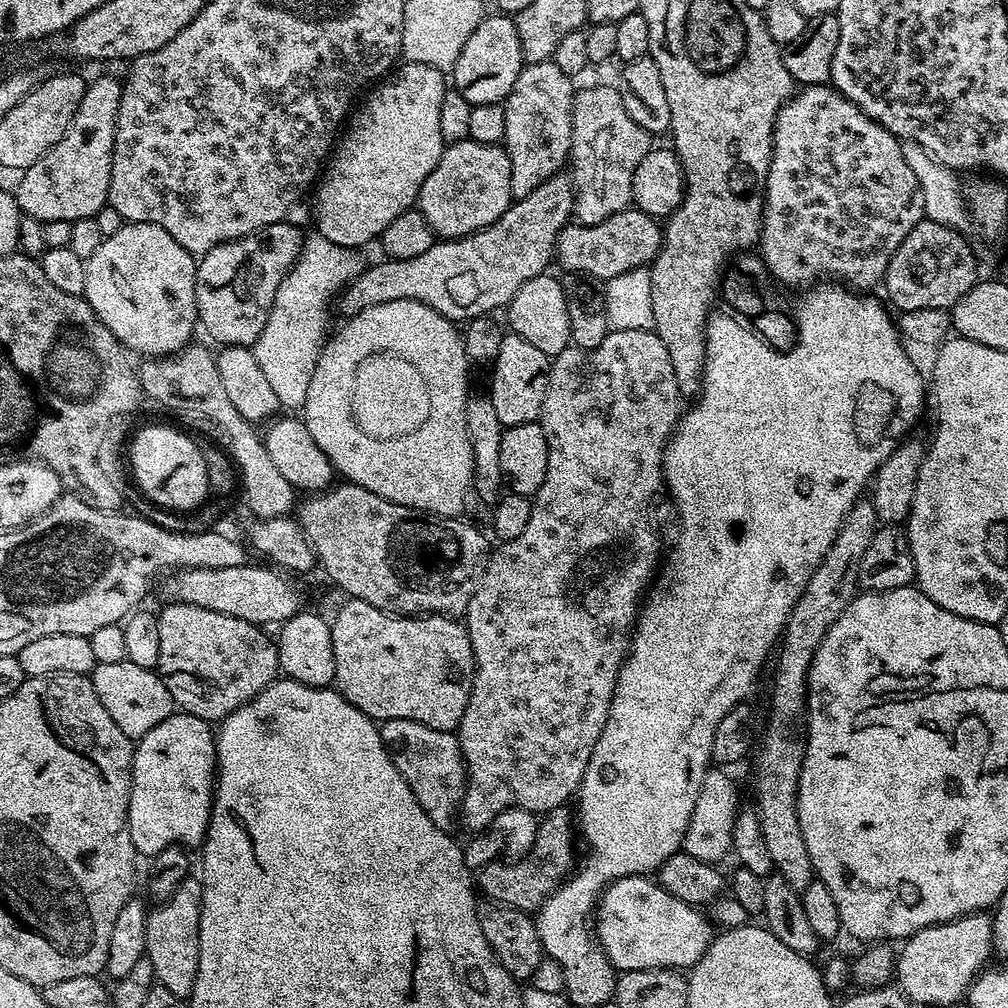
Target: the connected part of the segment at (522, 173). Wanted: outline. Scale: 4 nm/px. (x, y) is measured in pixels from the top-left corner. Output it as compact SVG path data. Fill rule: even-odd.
M543 60L537 64L525 63L518 74L518 82L514 82L514 90L510 90L508 99L504 101L506 114L506 132L502 141L503 147L508 149L510 158L510 190L513 197L529 196L542 182L561 171L560 168L569 163L572 150L572 97L574 95L573 77L567 76L554 61Z

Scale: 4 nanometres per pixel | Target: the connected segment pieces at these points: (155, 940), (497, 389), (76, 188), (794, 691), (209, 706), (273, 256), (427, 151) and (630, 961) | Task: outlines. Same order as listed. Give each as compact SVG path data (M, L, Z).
M199 879L183 880L170 899L155 905L146 922L146 946L144 951L150 966L154 966L156 984L181 998L191 997L198 974L200 957L200 903L202 885Z
M506 334L502 338L502 346L498 346L498 358L490 365L492 371L492 388L490 395L494 402L494 411L498 413L498 422L502 422L505 428L510 426L522 426L534 424L540 419L542 402L546 398L546 386L548 385L548 371L552 368L552 360L542 350L537 350L526 338Z
M100 76L93 84L91 81L84 89L82 102L64 137L47 154L38 158L38 162L34 162L34 166L23 169L19 173L20 181L17 182L16 188L14 187L14 195L23 215L33 216L41 222L45 220L73 221L96 216L103 208L106 208L121 87L121 81L115 80L112 76Z
M861 498L857 500L856 504L846 514L846 518L842 522L840 529L836 531L836 536L832 540L830 550L826 550L826 554L822 558L822 562L812 571L812 577L810 582L806 582L806 586L802 590L802 598L798 598L798 602L794 606L794 610L790 614L788 619L788 625L784 627L782 633L782 639L778 644L778 651L774 656L774 664L776 660L776 673L772 676L772 693L768 696L768 721L764 724L764 737L759 737L758 747L755 749L754 757L756 756L756 765L752 768L752 792L756 795L756 806L754 806L754 812L759 817L762 838L765 839L766 848L765 852L772 860L772 867L782 877L786 878L786 882L790 882L790 886L795 892L801 893L806 890L806 886L810 886L810 882L814 878L812 871L812 863L810 862L810 850L806 850L806 842L802 838L802 830L798 826L798 812L796 810L796 790L798 788L798 778L800 777L800 767L802 766L802 758L804 757L804 736L802 735L802 729L806 724L806 697L808 695L808 671L812 665L812 659L816 653L816 647L822 642L822 638L826 634L826 630L830 630L830 626L834 626L834 622L838 618L838 614L842 614L842 610L846 610L846 606L854 597L858 595L858 585L856 579L858 578L858 562L862 562L862 554L866 554L866 546L870 546L870 538L874 538L878 527L878 521L874 514L874 506L871 499Z
M171 602L163 605L164 609L159 609L156 621L158 622L158 662L155 671L159 672L162 682L166 686L166 690L170 690L173 705L177 709L189 712L191 716L197 716L209 722L219 722L228 717L234 710L238 710L243 704L252 701L265 686L271 684L277 679L280 672L280 663L278 662L278 654L276 653L276 645L273 637L268 637L263 627L258 624L251 624L242 618L234 618L230 614L218 614L214 610L206 610L202 606L190 606L189 604L173 604Z
M291 222L272 224L263 234L227 240L199 257L196 265L196 315L202 332L204 328L210 339L217 340L217 345L246 348L256 343L274 306L274 294L278 294L282 278L286 278L304 245L306 236L300 232L303 231Z
M404 62L373 88L376 89L369 94L368 100L359 101L360 109L358 104L347 117L346 127L315 185L315 231L330 242L353 250L363 249L363 244L371 240L373 243L398 214L409 211L419 201L422 182L426 182L430 170L438 166L438 158L446 147L442 130L438 130L438 113L442 110L446 91L446 76L441 69Z
M623 876L608 885L600 895L594 917L594 935L617 973L655 968L691 970L702 954L706 954L714 935L714 929L708 925L709 917L704 917L700 912L703 911L699 907L682 902L682 898L674 898L674 894L666 894L666 890L655 879L648 876Z

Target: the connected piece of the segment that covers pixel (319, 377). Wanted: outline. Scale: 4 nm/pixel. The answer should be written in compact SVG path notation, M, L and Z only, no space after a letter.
M399 300L382 302L382 306L364 308L354 317L345 319L340 333L333 335L320 352L310 378L310 390L306 390L306 402L302 409L304 425L310 430L310 438L318 442L318 450L326 454L333 469L340 472L345 481L357 484L398 506L412 508L432 518L456 518L461 515L468 496L473 495L472 479L474 478L474 450L470 450L470 437L466 434L466 398L470 391L468 385L468 368L470 361L464 349L464 337L461 329L453 321L447 320L438 310L430 310L417 300Z

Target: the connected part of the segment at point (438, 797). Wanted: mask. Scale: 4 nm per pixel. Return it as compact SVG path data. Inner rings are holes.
M406 718L385 720L379 725L380 737L402 778L414 790L414 798L426 810L430 822L445 830L451 829L452 815L461 811L464 802L466 769L460 753L460 741L452 732L434 730Z

